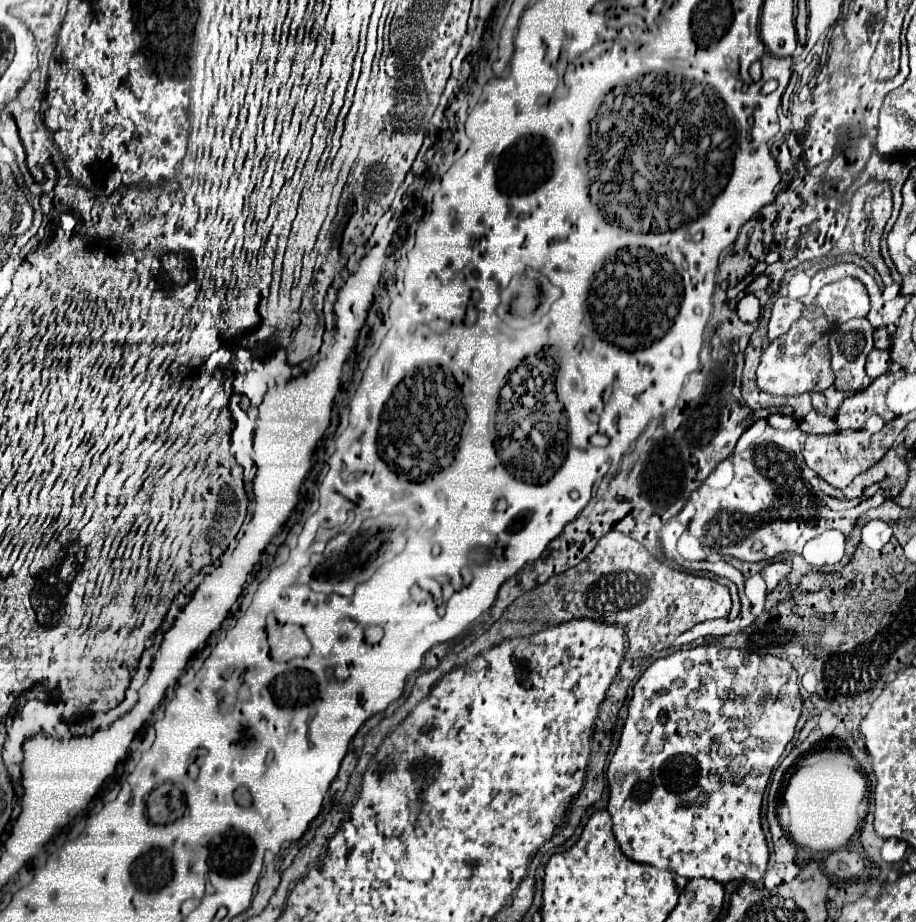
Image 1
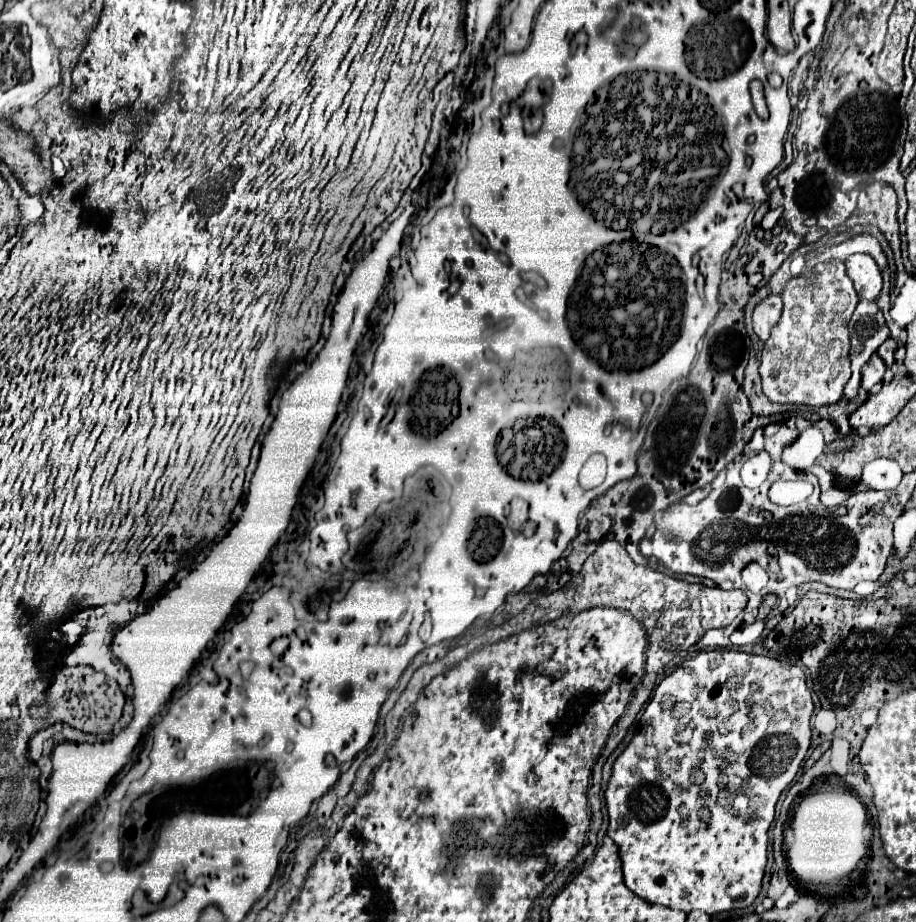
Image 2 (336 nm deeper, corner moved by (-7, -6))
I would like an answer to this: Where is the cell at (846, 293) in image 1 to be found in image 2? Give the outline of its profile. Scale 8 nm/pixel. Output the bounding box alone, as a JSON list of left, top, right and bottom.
[845,253,883,301]

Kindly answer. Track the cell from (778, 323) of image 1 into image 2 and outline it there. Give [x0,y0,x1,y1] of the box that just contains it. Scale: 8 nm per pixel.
[753,295,783,341]

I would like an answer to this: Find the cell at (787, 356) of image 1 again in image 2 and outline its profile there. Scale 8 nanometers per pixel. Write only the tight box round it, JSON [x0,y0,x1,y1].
[759,261,859,407]

